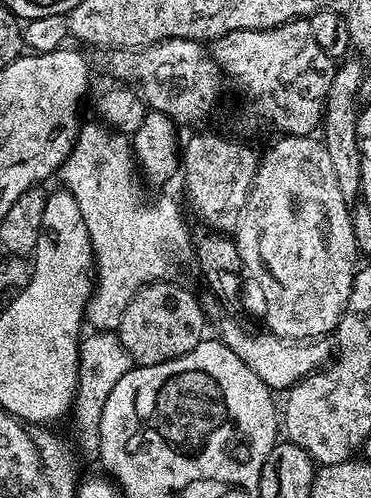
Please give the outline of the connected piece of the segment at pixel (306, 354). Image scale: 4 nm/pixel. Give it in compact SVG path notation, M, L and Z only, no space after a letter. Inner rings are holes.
M225 323L221 327L219 339L227 344L231 353L235 353L235 357L239 357L239 361L247 365L247 369L251 369L251 373L255 373L255 377L259 377L259 381L263 381L277 393L288 392L301 379L306 379L314 371L324 368L335 355L335 343L329 337L321 337L316 341L298 341L272 333L264 334L256 335L253 331L244 331L237 323Z

